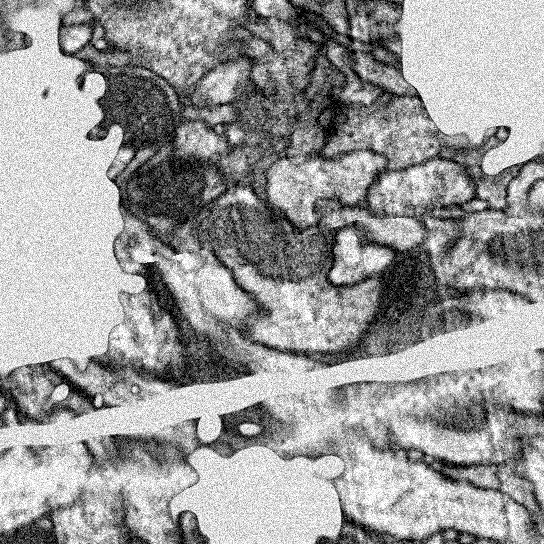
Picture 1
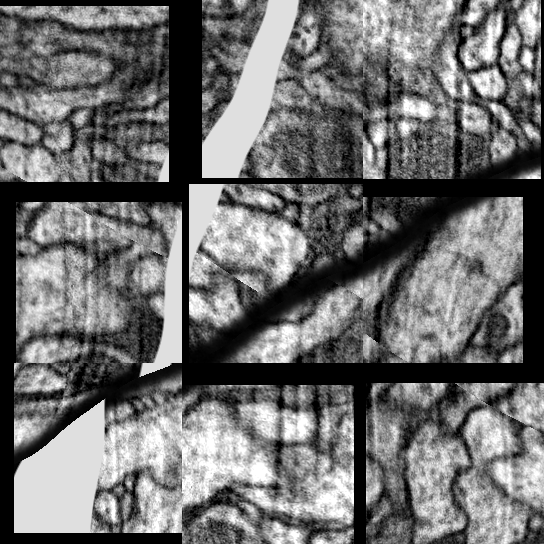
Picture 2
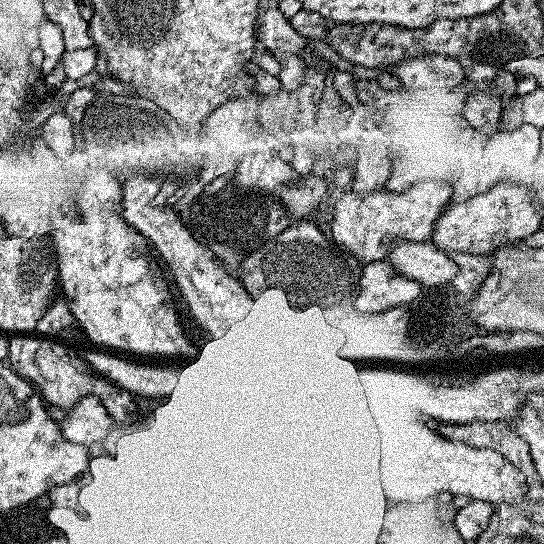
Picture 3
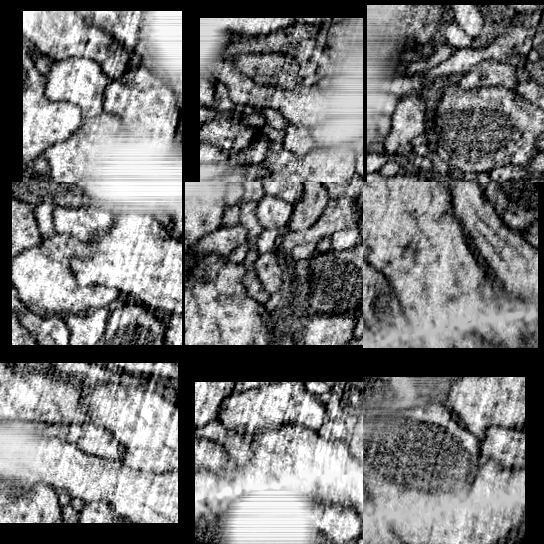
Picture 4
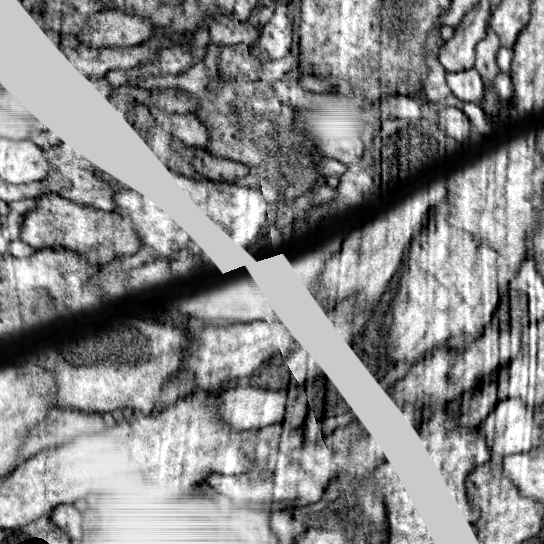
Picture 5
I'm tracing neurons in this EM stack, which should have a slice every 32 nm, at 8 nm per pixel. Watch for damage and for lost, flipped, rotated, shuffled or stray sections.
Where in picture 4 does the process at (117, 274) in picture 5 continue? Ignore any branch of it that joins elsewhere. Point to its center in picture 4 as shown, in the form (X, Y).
(240, 450)

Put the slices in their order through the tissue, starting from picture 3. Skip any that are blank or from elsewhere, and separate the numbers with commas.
3, 1, 5, 2, 4

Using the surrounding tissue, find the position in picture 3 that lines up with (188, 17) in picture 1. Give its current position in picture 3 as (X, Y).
(194, 50)

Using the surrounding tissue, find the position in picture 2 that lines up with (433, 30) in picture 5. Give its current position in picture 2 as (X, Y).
(451, 28)

